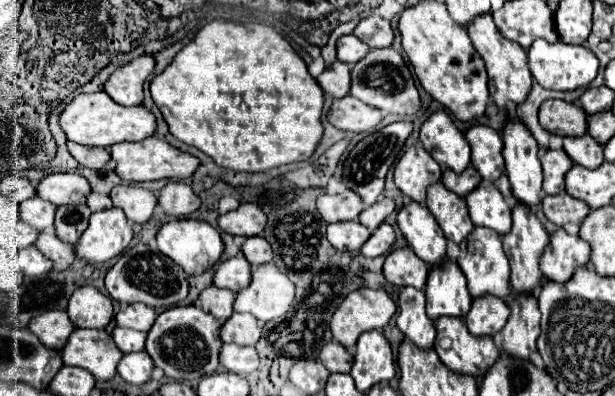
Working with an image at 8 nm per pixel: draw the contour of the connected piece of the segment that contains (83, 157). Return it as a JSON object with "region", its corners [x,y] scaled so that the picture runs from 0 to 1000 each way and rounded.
{"region":[[[111,356],[111,376],[117,386],[117,396],[133,417],[133,422],[146,422],[146,427],[166,427],[179,412],[179,381],[176,376],[163,376],[163,371],[133,371],[127,361]]]}

